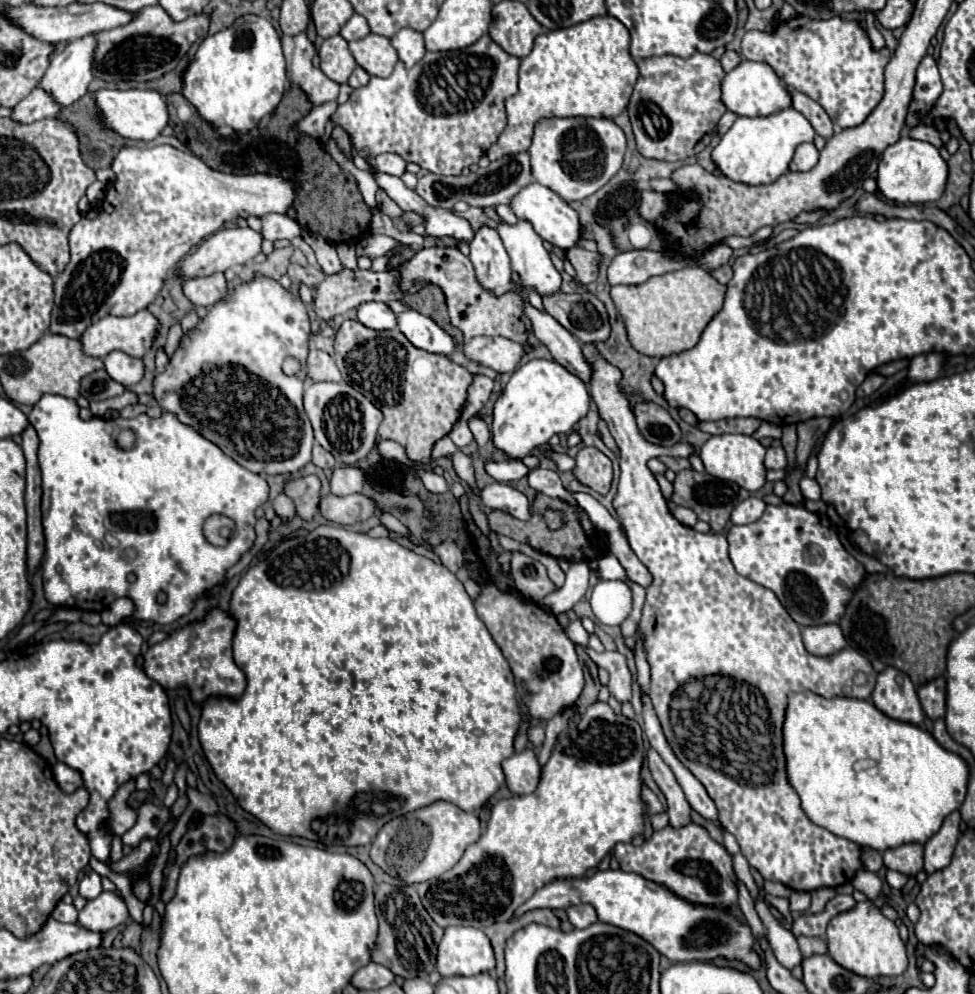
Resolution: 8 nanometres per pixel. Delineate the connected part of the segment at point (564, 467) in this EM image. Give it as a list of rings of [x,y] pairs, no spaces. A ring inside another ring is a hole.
[[[549,447],[545,448],[542,455],[548,457],[555,462],[559,472],[573,470],[576,466],[575,460],[567,454],[556,453]]]

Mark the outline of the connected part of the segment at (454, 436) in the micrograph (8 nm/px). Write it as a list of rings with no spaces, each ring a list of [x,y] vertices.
[[[458,422],[458,424],[454,426],[454,430],[450,432],[450,440],[452,440],[458,448],[464,448],[464,446],[468,446],[474,438],[472,438],[472,432],[470,432],[468,424],[466,424],[466,422]]]

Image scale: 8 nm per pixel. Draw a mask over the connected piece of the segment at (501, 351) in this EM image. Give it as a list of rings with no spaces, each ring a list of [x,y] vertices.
[[[476,336],[468,342],[464,342],[462,346],[462,352],[484,364],[484,366],[490,366],[494,368],[496,372],[514,372],[520,358],[528,352],[532,352],[534,346],[530,344],[520,344],[520,342],[510,342],[508,338],[502,338],[502,336]]]

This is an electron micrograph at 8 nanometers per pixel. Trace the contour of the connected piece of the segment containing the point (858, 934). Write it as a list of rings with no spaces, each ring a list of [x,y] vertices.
[[[858,902],[856,908],[834,916],[828,922],[828,954],[846,970],[864,976],[900,976],[908,968],[906,946],[900,940],[898,926],[880,914],[872,902]]]

